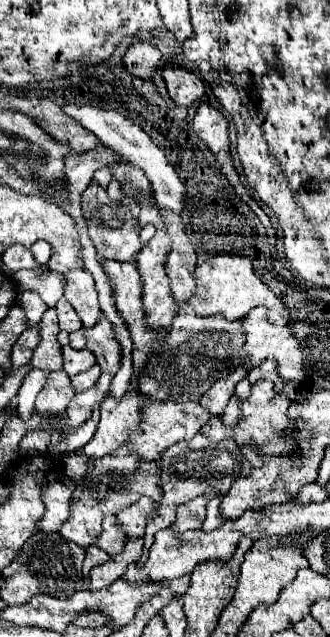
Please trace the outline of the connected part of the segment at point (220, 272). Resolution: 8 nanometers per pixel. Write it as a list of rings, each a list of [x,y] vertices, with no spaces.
[[[231,253],[215,255],[215,257],[207,259],[203,265],[197,267],[195,279],[197,279],[197,293],[191,297],[189,305],[201,317],[223,313],[225,319],[235,321],[235,319],[243,319],[253,307],[263,305],[269,311],[269,319],[275,325],[289,325],[291,323],[289,311],[285,309],[281,299],[255,275],[253,263],[251,263],[249,257],[231,255]]]

